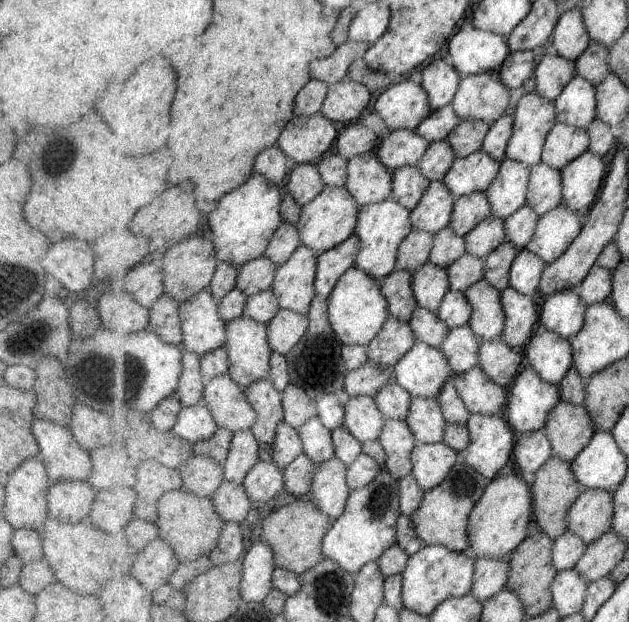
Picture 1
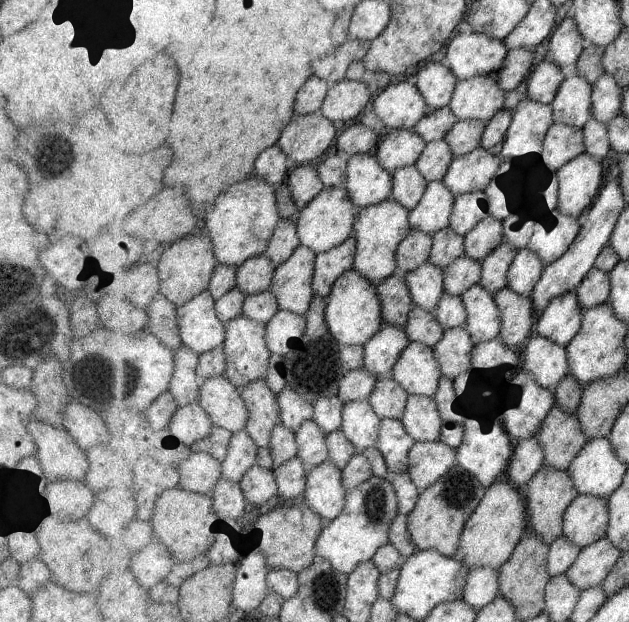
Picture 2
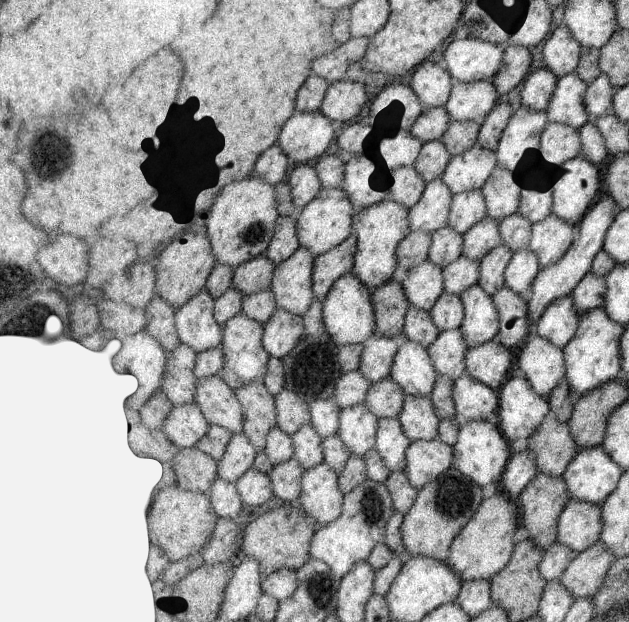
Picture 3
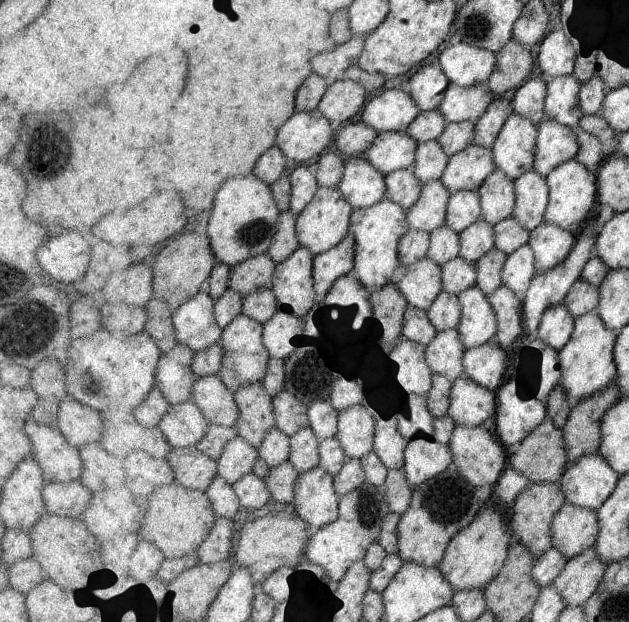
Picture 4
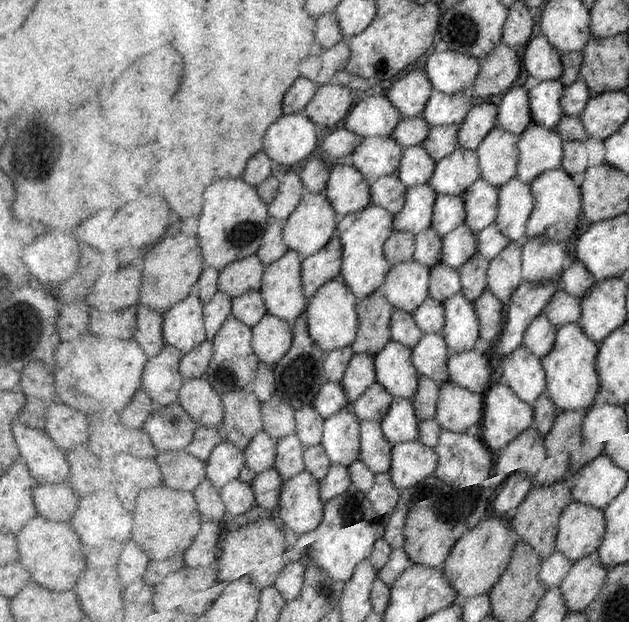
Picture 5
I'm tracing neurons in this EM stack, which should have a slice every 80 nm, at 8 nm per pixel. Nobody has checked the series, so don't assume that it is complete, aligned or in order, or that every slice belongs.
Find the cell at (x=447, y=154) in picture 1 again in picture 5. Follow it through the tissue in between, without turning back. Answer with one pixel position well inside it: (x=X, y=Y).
(x=418, y=168)

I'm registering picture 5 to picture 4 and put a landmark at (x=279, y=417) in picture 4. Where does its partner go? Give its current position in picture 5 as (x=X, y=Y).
(x=268, y=421)

